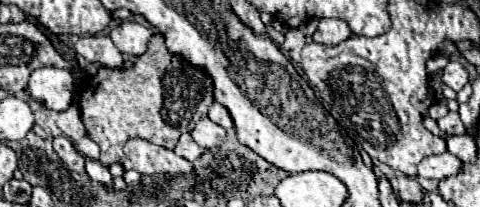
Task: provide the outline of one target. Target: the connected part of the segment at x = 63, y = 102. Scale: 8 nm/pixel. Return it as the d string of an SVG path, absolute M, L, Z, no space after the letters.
M52 66L38 68L30 76L28 92L42 106L62 112L72 104L74 80L70 70L60 70Z

